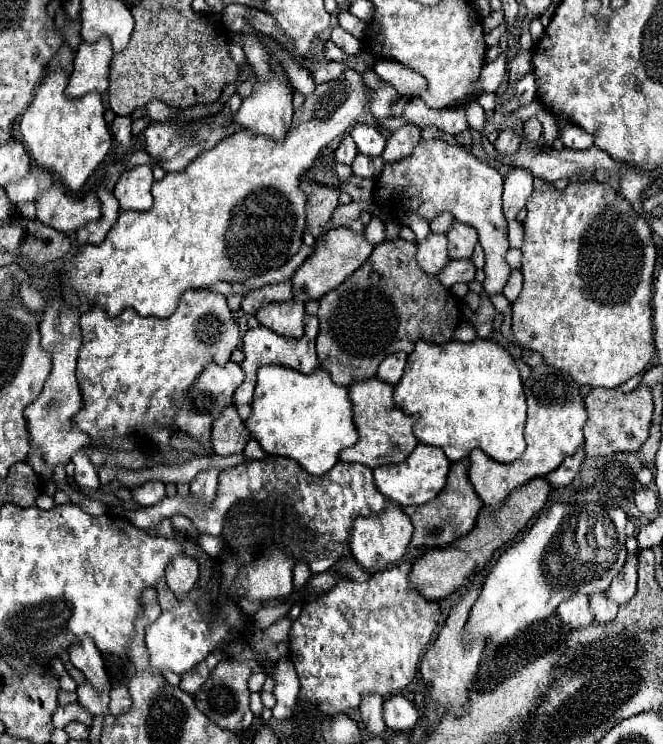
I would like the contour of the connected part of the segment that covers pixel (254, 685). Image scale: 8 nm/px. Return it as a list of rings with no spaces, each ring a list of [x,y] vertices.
[[[255,663],[255,675],[251,675],[251,679],[249,679],[249,691],[251,693],[259,693],[263,683],[265,683],[265,673],[263,673],[261,665]]]

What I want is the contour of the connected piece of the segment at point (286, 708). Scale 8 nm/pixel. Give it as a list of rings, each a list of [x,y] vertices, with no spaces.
[[[280,659],[273,669],[275,686],[273,694],[277,697],[277,705],[273,709],[275,719],[291,717],[291,711],[297,703],[299,695],[299,678],[291,660]]]

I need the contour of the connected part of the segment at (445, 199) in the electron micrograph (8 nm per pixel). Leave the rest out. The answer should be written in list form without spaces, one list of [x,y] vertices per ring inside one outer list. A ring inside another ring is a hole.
[[[439,139],[421,141],[419,147],[407,159],[399,163],[387,163],[383,175],[379,175],[375,187],[375,203],[387,213],[419,213],[427,221],[435,215],[449,211],[453,217],[465,225],[471,225],[479,233],[479,243],[485,251],[485,291],[497,295],[503,291],[509,279],[509,265],[505,263],[507,245],[507,219],[501,211],[501,191],[503,177],[497,169],[481,163],[471,153],[459,145],[449,145]]]

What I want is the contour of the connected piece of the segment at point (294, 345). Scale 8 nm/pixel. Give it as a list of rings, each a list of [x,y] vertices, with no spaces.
[[[255,327],[255,329],[249,329],[243,337],[243,353],[245,353],[245,359],[241,363],[241,369],[245,373],[245,383],[235,391],[235,405],[241,405],[241,403],[251,403],[253,399],[253,391],[255,391],[255,383],[257,383],[257,369],[261,365],[283,365],[283,367],[289,367],[289,369],[295,369],[295,371],[301,371],[301,373],[313,373],[315,369],[319,369],[319,359],[317,359],[317,353],[315,353],[315,341],[313,339],[307,339],[307,337],[299,337],[299,339],[287,339],[287,337],[281,337],[277,333],[271,333],[267,327]]]

